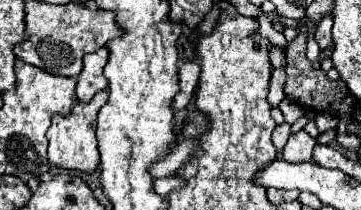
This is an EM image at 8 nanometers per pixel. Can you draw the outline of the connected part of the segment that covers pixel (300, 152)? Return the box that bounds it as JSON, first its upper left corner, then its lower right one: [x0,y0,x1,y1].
[283,131,317,163]

